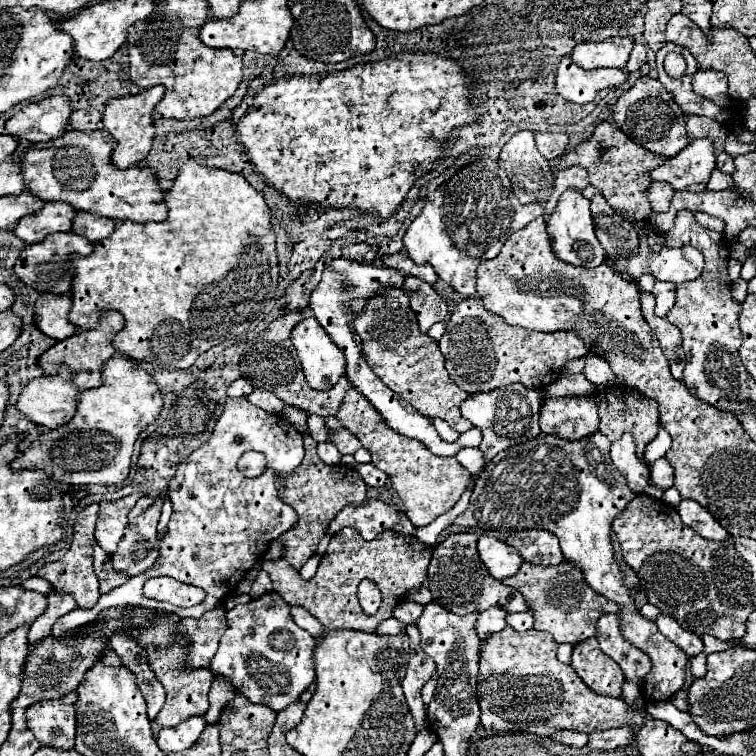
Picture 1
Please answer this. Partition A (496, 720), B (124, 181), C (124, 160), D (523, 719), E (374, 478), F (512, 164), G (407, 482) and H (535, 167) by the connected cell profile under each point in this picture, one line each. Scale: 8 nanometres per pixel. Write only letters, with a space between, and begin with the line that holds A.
A D
B
C
E
F H
G

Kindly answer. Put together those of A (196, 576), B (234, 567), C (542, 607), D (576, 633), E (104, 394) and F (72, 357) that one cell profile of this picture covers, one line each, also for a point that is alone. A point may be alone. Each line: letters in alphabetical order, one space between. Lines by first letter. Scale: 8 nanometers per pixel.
A B
C D
E
F

